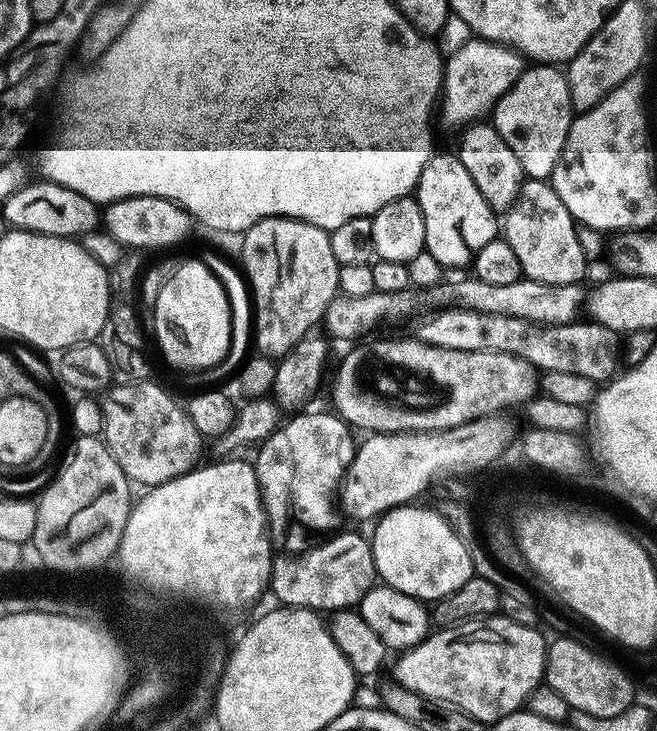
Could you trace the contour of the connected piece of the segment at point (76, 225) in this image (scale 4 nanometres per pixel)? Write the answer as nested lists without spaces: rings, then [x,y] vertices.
[[[43,178],[29,182],[10,194],[3,200],[2,208],[2,219],[8,226],[22,232],[37,232],[43,236],[82,238],[88,232],[97,231],[102,220],[102,212],[96,201]]]

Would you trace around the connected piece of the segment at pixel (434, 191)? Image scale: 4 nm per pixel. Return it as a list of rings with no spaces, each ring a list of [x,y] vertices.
[[[459,155],[433,156],[420,170],[420,183],[414,189],[416,201],[422,206],[422,218],[426,218],[426,242],[424,247],[445,269],[471,265],[478,250],[498,236],[498,216],[478,194],[474,178],[462,166]]]

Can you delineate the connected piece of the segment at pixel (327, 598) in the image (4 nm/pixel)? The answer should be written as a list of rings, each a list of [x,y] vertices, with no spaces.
[[[337,531],[323,542],[309,548],[303,554],[280,554],[272,562],[270,592],[277,596],[279,603],[294,608],[311,608],[331,614],[341,610],[352,610],[359,605],[360,599],[377,583],[376,563],[372,545],[367,535],[359,536],[356,532]]]

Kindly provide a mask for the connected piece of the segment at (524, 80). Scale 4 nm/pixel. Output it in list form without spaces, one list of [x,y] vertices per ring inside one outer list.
[[[556,66],[529,67],[514,82],[514,86],[497,101],[490,113],[490,123],[502,134],[506,146],[518,154],[525,177],[533,180],[548,180],[554,166],[560,161],[570,126],[574,119],[574,109],[568,77]]]

